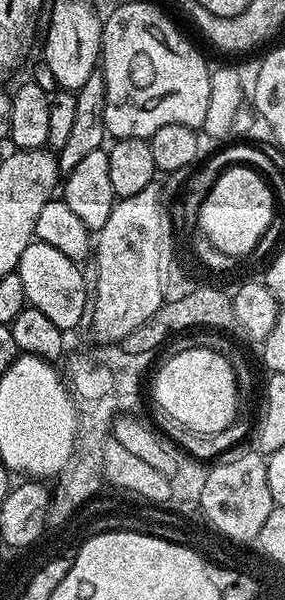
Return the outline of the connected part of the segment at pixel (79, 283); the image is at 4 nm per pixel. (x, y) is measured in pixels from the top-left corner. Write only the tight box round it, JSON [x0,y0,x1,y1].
[16,240,90,332]

